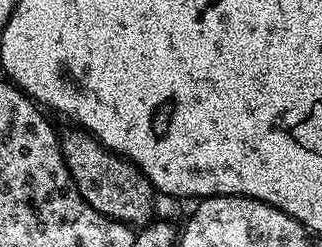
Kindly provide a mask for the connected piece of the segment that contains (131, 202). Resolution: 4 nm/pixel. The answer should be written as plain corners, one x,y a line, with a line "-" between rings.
72,130
68,136
60,140
60,154
68,166
73,184
80,196
98,213
110,220
118,220
133,227
141,227
153,219
153,202
156,190
143,174
142,170
130,160
111,152
99,143
94,136
81,130

